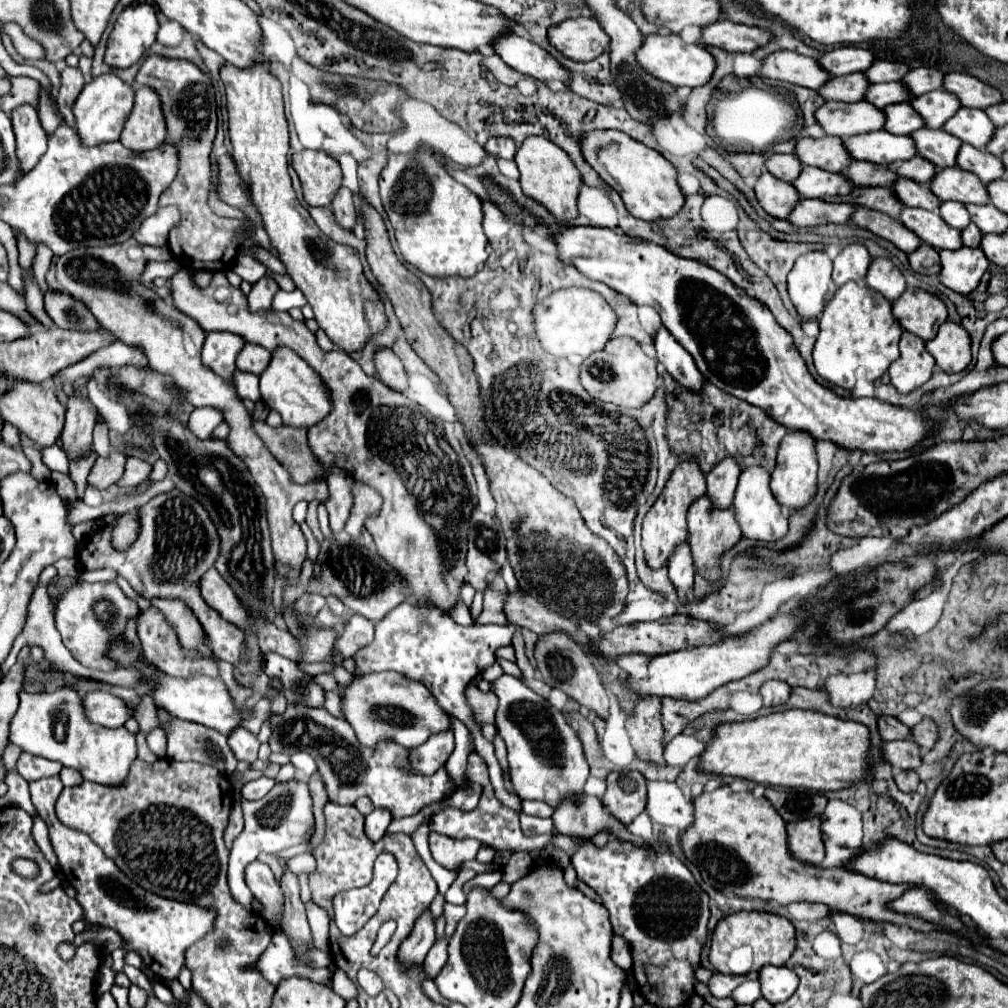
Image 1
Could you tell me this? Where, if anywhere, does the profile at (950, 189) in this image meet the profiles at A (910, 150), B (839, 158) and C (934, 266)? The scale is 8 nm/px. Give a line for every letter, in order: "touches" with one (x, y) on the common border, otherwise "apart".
A: apart
B: apart
C: apart

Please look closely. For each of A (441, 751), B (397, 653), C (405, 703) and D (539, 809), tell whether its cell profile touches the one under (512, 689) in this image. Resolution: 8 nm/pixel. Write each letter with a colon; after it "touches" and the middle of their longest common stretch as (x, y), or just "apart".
A: apart
B: touches (518, 796)
C: apart
D: touches (541, 801)

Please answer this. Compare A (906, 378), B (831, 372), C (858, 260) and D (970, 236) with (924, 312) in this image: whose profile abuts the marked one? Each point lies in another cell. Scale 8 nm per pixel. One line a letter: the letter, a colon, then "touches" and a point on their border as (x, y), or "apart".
A: touches (915, 334)
B: touches (896, 317)
C: apart
D: apart

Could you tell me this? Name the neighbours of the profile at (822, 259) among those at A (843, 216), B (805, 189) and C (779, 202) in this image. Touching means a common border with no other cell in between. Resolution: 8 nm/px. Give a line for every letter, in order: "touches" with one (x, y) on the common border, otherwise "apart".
A: apart
B: apart
C: apart

